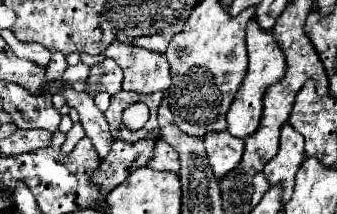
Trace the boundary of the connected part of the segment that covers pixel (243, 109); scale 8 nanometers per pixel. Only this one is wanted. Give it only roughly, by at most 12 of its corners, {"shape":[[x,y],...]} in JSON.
{"shape":[[247,23],[249,71],[227,111],[227,131],[259,129],[263,95],[281,81],[285,53],[273,31]]}

